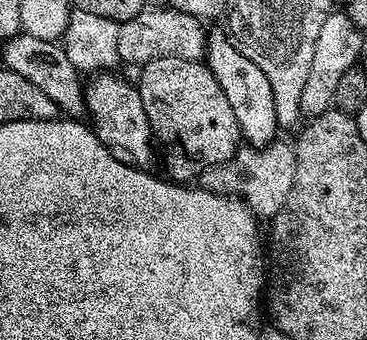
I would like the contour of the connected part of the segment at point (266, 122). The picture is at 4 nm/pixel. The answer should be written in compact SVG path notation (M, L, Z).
M211 28L206 33L205 63L222 87L223 94L227 95L227 102L231 103L242 139L250 147L265 147L272 143L278 135L279 125L275 118L275 100L271 94L271 84L263 70L234 46L226 31L217 28Z

